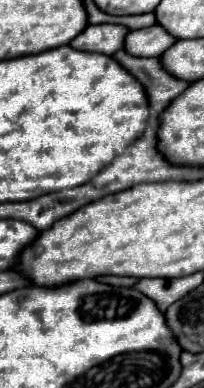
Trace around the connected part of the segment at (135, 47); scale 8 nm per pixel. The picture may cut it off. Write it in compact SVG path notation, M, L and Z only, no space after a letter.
M152 25L146 29L128 31L124 37L124 51L136 57L156 57L162 55L176 39L168 35L160 25Z

